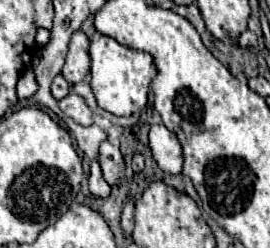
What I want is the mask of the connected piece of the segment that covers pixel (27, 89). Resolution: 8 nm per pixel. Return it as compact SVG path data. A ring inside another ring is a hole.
M27 69L27 73L17 81L17 95L19 99L27 99L37 91L37 83L33 77L33 69Z

